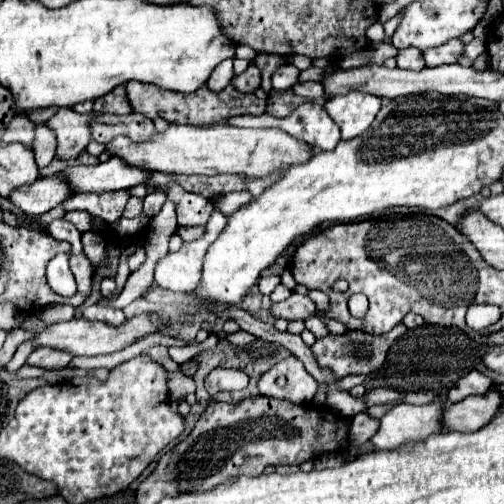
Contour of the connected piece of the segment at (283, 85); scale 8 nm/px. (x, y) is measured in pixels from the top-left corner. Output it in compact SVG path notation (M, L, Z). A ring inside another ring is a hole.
M284 64L272 74L272 88L274 90L288 90L298 82L298 76L300 76L300 70L296 66Z

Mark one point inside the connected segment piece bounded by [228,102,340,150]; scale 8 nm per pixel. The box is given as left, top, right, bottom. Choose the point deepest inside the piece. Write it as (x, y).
(310, 123)

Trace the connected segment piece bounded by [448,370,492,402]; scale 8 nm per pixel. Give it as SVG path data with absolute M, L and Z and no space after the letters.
M472 370L470 374L466 374L466 378L462 378L462 382L458 382L458 386L454 386L448 392L448 400L450 402L460 402L466 396L474 396L474 394L486 394L492 388L492 380L486 378L484 374Z

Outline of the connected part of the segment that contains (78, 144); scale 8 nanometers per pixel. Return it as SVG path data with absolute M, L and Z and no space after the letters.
M58 108L58 112L46 122L46 126L56 134L58 140L58 160L78 158L86 150L90 142L88 122L90 114L76 114L72 108Z

